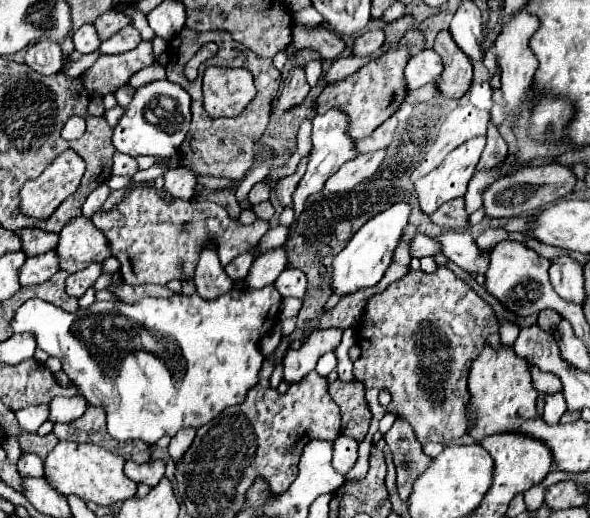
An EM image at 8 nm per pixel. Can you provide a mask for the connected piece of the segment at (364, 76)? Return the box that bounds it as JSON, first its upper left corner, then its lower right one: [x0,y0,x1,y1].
[317,17,413,141]

